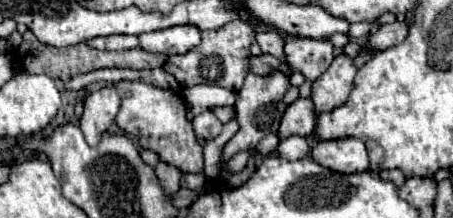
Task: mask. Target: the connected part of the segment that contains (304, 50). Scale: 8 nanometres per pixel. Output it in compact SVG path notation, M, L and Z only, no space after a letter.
M284 36L286 62L304 74L306 80L316 80L334 60L334 46L328 40L302 36Z

